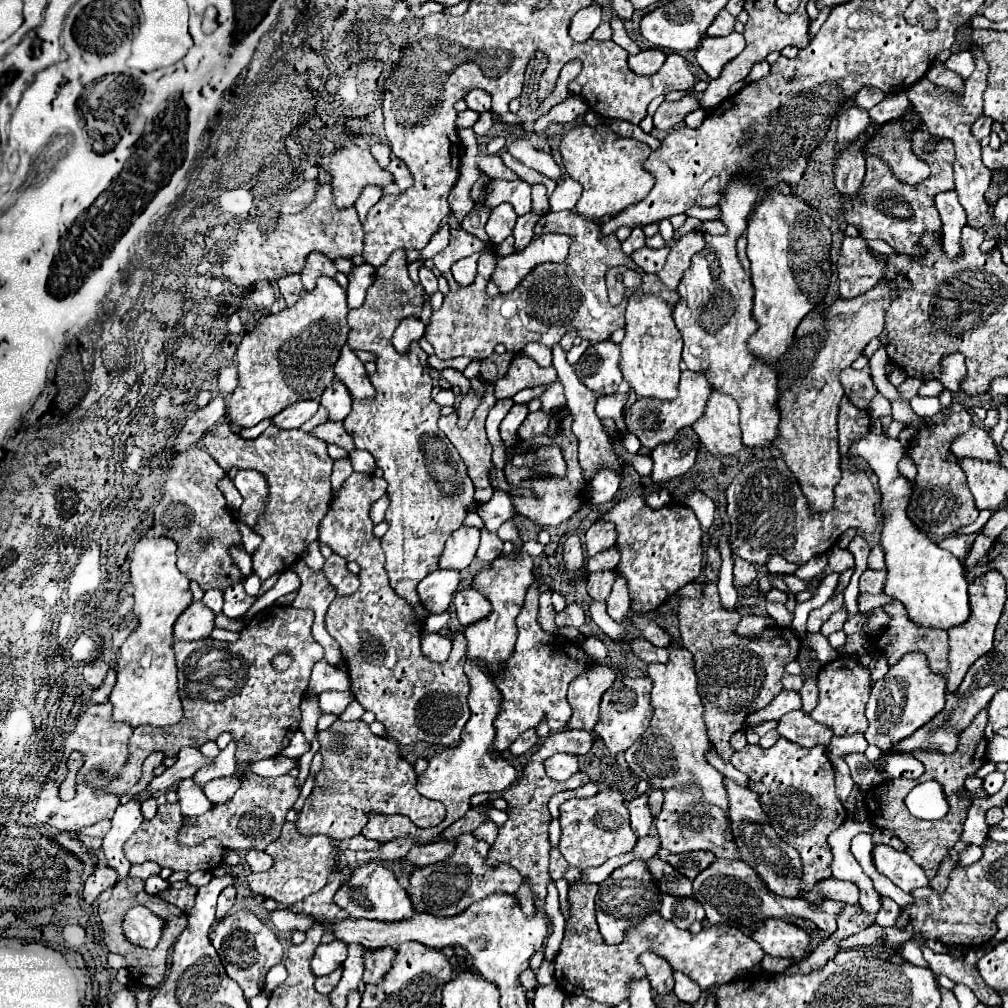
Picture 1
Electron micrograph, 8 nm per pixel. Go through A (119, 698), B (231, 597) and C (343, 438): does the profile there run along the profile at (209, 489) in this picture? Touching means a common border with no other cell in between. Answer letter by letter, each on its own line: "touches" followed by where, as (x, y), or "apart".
A: touches (169, 537)
B: touches (231, 583)
C: apart

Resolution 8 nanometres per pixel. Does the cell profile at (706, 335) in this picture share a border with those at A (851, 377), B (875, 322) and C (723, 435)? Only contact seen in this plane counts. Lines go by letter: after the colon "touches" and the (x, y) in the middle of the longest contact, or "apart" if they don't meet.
A: apart
B: touches (779, 419)
C: touches (738, 409)

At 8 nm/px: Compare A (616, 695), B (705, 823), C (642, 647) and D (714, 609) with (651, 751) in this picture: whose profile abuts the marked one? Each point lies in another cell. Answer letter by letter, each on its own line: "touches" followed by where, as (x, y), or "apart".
A: touches (652, 713)
B: touches (700, 796)
C: touches (662, 662)
D: touches (698, 692)

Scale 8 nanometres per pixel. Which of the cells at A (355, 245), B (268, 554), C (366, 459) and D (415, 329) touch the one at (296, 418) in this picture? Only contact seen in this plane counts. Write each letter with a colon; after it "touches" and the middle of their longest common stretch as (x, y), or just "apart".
A: apart
B: touches (284, 429)
C: apart
D: apart

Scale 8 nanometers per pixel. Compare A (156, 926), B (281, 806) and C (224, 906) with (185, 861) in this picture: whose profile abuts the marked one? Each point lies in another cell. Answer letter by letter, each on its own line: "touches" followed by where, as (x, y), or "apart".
A: apart
B: touches (199, 843)
C: apart

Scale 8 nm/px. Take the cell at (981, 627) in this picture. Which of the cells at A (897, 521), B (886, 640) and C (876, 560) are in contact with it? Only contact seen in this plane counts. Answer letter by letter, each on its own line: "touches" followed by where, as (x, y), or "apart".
A: touches (970, 610)
B: touches (947, 653)
C: apart

